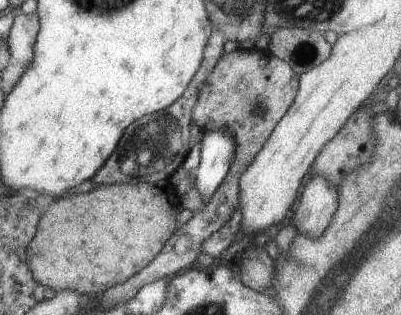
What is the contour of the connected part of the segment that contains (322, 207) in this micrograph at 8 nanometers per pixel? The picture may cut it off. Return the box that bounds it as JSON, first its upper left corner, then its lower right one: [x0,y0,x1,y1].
[292,175,338,237]

